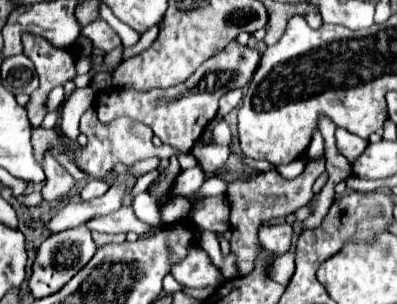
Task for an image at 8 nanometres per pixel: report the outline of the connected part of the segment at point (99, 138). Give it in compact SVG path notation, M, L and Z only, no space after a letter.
M89 108L89 110L83 114L83 118L81 118L81 132L87 136L87 146L85 146L85 148L79 148L79 146L71 148L71 146L63 144L63 142L55 136L53 130L35 128L35 130L33 130L33 136L31 136L31 144L33 144L33 148L35 148L35 160L41 160L43 154L45 154L45 150L47 150L47 146L49 146L49 144L55 144L61 152L65 152L65 154L69 154L69 156L73 158L73 162L77 164L77 168L85 170L85 172L87 172L89 176L93 176L93 178L105 176L107 172L111 172L115 162L123 162L123 164L129 164L129 166L131 166L131 164L135 164L135 162L139 162L139 160L153 158L153 156L157 156L157 158L170 158L177 154L182 170L197 165L196 158L190 152L187 154L179 154L175 148L165 144L153 146L153 142L151 142L151 136L153 136L151 128L145 126L145 124L141 124L141 122L135 122L135 120L131 120L131 118L117 118L117 120L113 120L113 122L109 122L109 124L101 124L99 118L97 118L95 108Z

